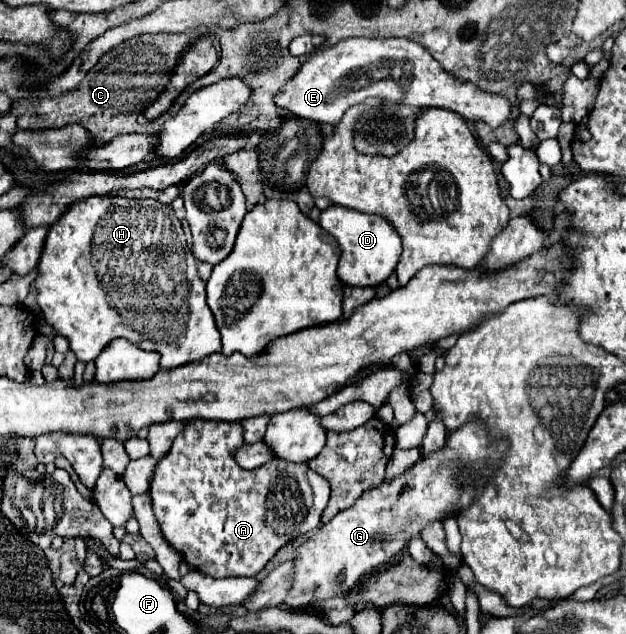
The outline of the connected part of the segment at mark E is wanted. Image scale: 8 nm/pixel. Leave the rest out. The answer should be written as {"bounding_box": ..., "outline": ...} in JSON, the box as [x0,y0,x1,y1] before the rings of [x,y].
{"bounding_box":[273,38,515,156],"outline":[[[347,38],[331,48],[313,52],[299,74],[283,84],[273,102],[277,108],[285,108],[299,118],[337,126],[351,106],[363,104],[367,98],[377,98],[383,102],[383,108],[371,110],[355,122],[353,146],[361,154],[395,156],[403,150],[415,134],[419,110],[443,108],[457,112],[467,122],[485,122],[491,128],[511,120],[515,114],[507,98],[487,94],[471,82],[459,82],[421,44],[409,38]]]}

